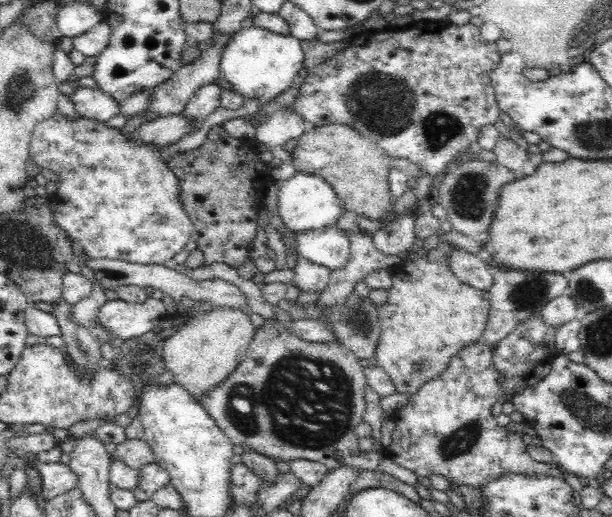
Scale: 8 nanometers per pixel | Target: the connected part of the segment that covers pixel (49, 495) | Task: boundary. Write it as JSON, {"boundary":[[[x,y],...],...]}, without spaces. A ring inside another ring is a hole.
{"boundary":[[[38,462],[37,471],[43,480],[43,494],[46,499],[53,499],[55,496],[70,492],[79,486],[79,479],[71,471],[69,464],[62,464],[61,462],[43,464]]]}

